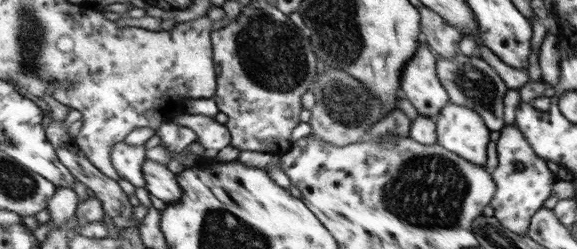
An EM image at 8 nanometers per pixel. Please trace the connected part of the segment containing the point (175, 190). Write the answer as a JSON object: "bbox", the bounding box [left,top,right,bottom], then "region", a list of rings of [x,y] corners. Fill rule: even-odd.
{"bbox":[141,159,183,204],"region":[[[145,159],[141,164],[141,172],[145,179],[144,189],[164,204],[176,203],[181,198],[183,190],[178,177],[168,171],[166,166]]]}

